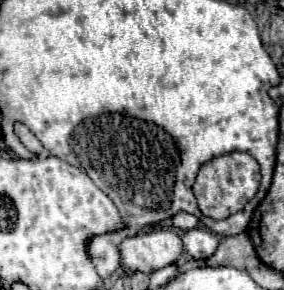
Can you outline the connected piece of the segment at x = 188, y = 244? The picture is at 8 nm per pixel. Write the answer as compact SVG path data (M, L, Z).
M194 228L194 230L188 230L184 236L182 236L182 242L184 242L184 250L188 254L192 254L192 258L200 260L200 258L210 258L220 240L214 232L210 230L204 230L204 228Z

